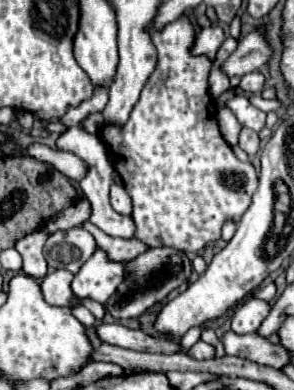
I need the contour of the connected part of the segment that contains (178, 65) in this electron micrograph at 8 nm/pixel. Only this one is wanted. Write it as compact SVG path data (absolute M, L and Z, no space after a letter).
M187 16L167 24L153 34L153 44L159 52L159 62L149 82L145 84L139 102L135 104L131 118L123 128L103 126L99 138L107 146L113 168L121 174L127 194L133 200L135 238L149 248L169 246L179 252L199 252L207 244L221 238L221 226L227 220L239 222L251 204L251 196L257 190L257 172L251 162L241 162L229 144L223 140L217 126L217 108L209 96L209 72L211 62L205 56L193 56L189 50L195 40L195 26Z

